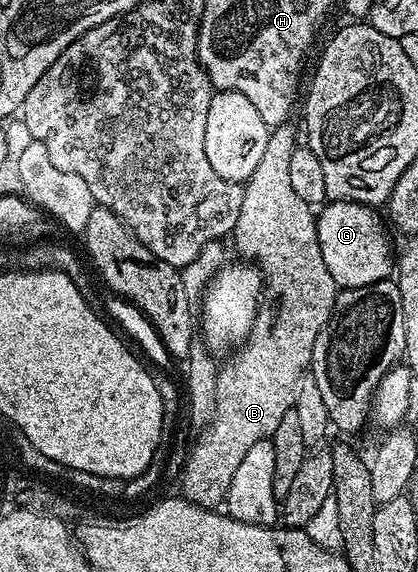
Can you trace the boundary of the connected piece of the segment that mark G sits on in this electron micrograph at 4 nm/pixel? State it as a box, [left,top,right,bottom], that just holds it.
[316,201,395,289]

